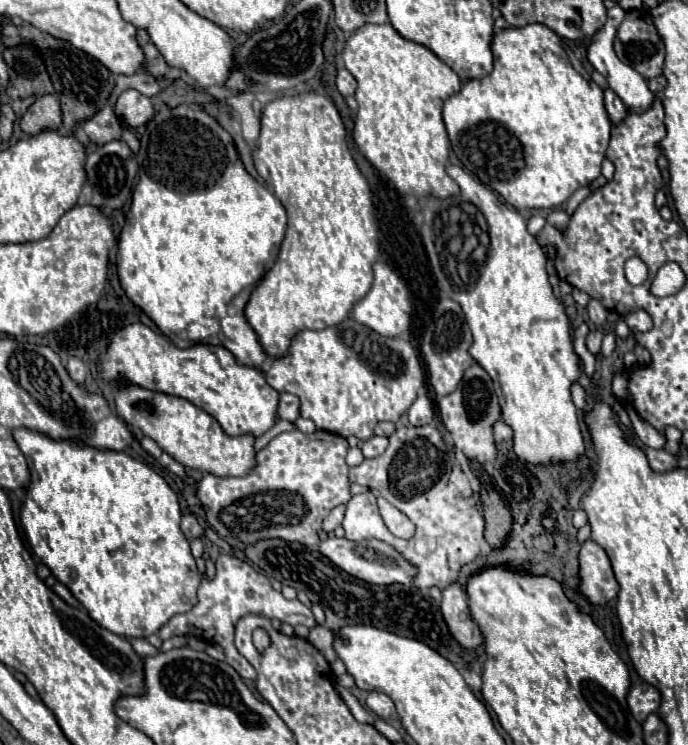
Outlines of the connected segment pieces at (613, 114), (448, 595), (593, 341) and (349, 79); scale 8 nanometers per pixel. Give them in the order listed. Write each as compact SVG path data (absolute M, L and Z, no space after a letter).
M605 89L605 109L613 121L613 125L621 123L623 117L627 115L627 109L625 109L625 103L611 91L611 89Z
M451 583L443 589L443 601L441 601L443 617L449 625L451 635L461 643L465 649L475 649L483 643L481 629L471 617L467 593L459 583Z
M599 329L591 331L591 333L587 335L587 349L589 349L593 355L597 355L597 353L601 351L601 341L603 341L603 331L599 331Z
M339 69L337 71L337 89L343 97L349 97L349 95L355 95L355 89L357 89L357 81L353 79L353 75L347 71L347 69Z

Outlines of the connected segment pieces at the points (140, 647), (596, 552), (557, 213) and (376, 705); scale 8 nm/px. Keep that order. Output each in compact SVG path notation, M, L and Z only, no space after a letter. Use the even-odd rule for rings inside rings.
M129 639L129 643L133 645L133 649L135 649L141 657L153 657L153 655L159 653L147 639Z
M591 539L579 549L579 593L591 605L605 605L617 597L619 583L613 575L609 557Z
M553 209L549 215L547 215L547 223L557 227L557 229L565 229L567 223L569 223L569 215L563 211L563 209Z
M371 691L371 693L367 695L365 703L367 703L367 707L369 707L377 717L381 717L381 719L385 719L385 721L395 721L395 719L397 719L395 703L393 703L387 695L383 695L383 693L379 693L379 691Z

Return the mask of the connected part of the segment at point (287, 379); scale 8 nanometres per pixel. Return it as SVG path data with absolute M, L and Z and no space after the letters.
M353 317L345 319L341 325L337 327L327 327L323 331L301 331L299 335L293 337L293 343L291 343L291 349L289 349L289 355L283 357L283 359L275 359L275 363L271 365L271 369L267 371L267 383L277 389L279 393L293 393L301 399L301 417L307 417L307 419L313 419L317 429L323 429L323 431L329 431L329 433L335 433L335 435L341 435L341 437L349 437L349 435L355 435L357 439L365 441L369 437L373 437L373 429L379 421L391 421L391 423L397 423L399 417L409 409L409 405L415 401L417 397L417 389L423 385L423 369L421 369L421 363L417 359L417 353L413 349L413 345L409 341L403 341L403 339L389 339L389 337L383 337L383 335L377 335L375 331L371 331L369 327L357 323Z

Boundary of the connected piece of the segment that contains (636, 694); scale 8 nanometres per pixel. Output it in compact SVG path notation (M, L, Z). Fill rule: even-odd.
M641 683L639 687L633 687L629 697L627 697L627 703L629 703L629 709L633 713L633 717L643 723L647 719L647 715L655 713L659 709L659 703L661 703L661 693L649 685L649 683Z

